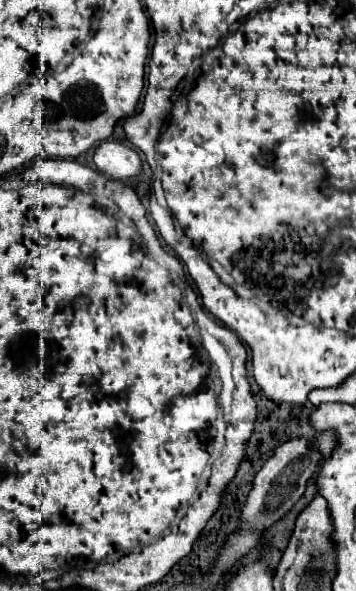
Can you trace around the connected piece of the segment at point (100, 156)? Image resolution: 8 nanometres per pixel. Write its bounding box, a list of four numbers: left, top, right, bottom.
[94,142,142,180]

